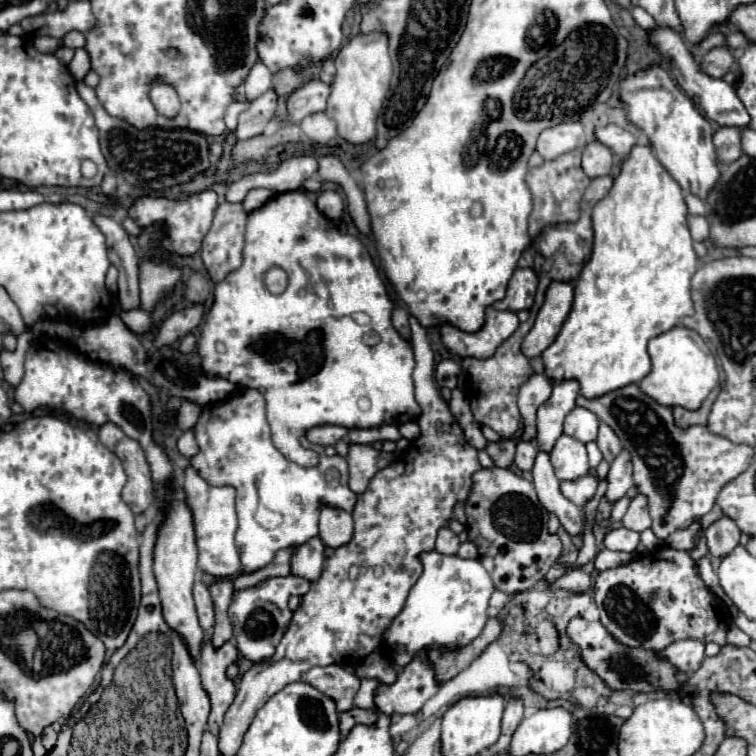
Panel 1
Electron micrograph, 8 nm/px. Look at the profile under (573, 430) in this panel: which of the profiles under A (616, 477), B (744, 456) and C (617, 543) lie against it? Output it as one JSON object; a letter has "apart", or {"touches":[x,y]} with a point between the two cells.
{"A":"apart","B":{"touches":[590,411]},"C":"apart"}

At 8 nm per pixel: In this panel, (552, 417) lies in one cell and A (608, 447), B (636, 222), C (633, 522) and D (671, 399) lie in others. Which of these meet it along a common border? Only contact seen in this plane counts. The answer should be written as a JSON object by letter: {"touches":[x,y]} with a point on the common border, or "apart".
{"A":"apart","B":{"touches":[568,380]},"C":"apart","D":"apart"}

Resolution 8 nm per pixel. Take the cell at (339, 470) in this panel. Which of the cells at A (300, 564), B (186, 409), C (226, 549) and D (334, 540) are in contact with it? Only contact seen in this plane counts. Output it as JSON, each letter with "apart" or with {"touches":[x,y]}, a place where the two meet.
{"A":{"touches":[306,540]},"B":{"touches":[198,417]},"C":{"touches":[234,507]},"D":{"touches":[330,507]}}

